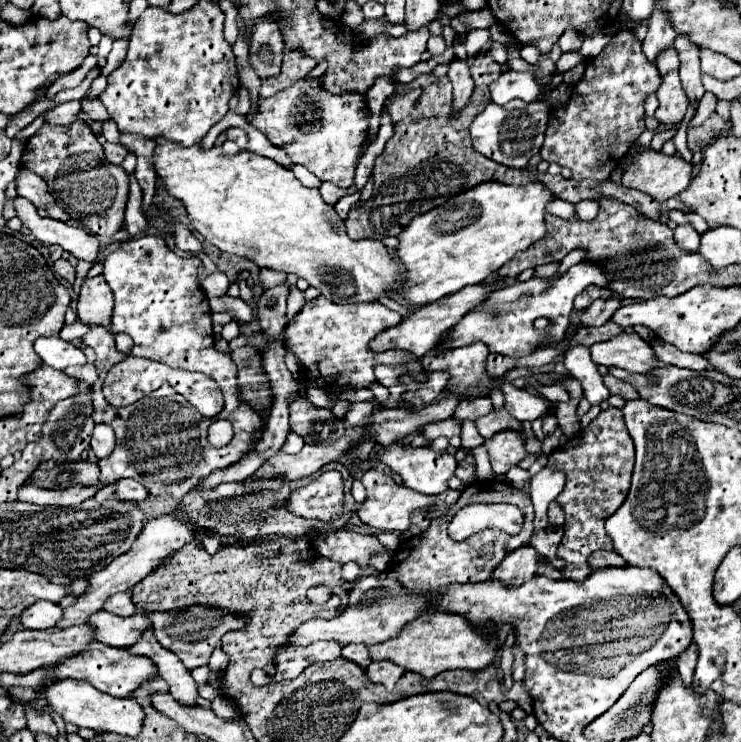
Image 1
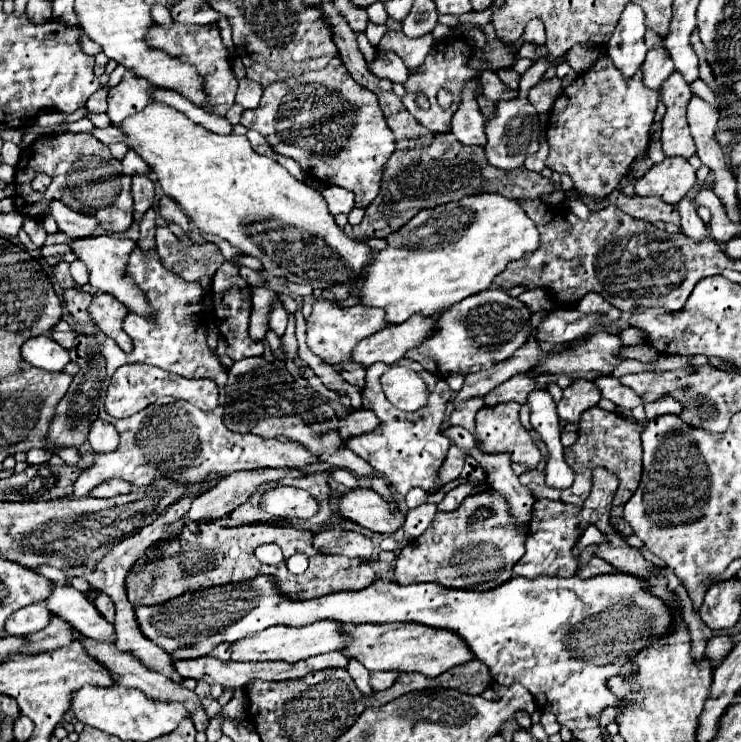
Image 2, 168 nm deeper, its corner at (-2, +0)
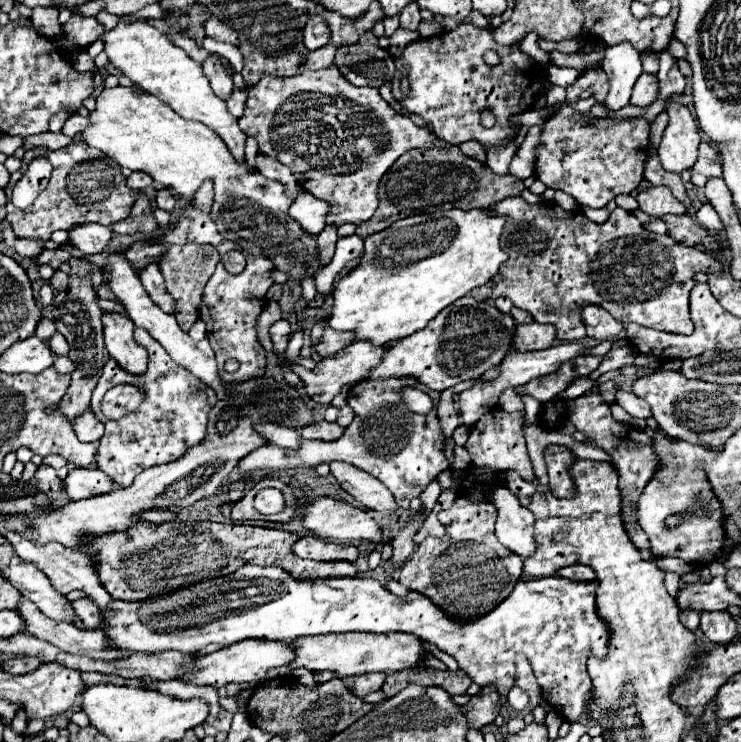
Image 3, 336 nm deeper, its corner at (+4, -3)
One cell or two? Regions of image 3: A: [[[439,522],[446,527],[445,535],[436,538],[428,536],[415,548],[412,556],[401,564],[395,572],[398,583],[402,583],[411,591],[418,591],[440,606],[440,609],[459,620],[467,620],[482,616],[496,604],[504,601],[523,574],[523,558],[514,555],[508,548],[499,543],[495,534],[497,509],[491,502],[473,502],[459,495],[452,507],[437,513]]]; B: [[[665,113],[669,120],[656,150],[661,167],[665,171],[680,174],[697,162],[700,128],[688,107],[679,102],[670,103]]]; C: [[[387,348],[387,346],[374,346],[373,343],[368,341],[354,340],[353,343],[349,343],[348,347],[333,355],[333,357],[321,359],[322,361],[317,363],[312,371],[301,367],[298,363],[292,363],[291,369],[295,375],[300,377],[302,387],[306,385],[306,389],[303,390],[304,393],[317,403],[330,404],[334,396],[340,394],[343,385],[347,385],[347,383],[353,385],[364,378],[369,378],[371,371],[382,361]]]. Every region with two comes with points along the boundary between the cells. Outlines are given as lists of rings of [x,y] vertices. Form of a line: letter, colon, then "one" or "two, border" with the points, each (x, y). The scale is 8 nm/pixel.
A: one
B: one
C: one

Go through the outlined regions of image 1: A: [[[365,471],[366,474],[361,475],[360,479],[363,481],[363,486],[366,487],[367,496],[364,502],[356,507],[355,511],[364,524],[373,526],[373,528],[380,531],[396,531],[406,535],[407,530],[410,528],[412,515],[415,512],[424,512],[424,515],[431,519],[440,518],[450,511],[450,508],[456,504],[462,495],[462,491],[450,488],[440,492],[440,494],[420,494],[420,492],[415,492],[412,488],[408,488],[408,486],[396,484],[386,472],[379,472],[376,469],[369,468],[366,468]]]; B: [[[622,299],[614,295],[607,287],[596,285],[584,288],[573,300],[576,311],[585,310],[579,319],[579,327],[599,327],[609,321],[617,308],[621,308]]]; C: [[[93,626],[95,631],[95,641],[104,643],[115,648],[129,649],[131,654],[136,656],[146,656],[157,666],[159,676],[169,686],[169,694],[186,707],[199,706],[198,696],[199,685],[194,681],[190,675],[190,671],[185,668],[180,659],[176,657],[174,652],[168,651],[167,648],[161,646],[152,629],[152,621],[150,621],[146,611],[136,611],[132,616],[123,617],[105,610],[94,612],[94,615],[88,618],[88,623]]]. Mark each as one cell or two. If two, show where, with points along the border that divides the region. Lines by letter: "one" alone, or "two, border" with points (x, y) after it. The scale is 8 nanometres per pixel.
A: one
B: two, border (613, 295), (605, 299), (597, 298), (584, 309)
C: two, border (151, 629), (148, 628), (128, 648)

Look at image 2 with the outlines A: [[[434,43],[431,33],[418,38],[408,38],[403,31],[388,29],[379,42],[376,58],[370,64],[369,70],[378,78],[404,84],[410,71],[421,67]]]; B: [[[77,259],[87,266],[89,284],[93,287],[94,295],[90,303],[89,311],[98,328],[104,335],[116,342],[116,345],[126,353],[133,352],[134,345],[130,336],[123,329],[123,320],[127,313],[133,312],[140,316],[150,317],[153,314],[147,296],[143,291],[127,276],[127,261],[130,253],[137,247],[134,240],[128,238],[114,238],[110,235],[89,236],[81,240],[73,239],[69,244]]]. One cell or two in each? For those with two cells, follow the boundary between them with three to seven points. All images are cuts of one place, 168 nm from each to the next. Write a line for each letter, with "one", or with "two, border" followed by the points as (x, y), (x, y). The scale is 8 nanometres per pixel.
A: two, border (377, 49), (382, 52), (392, 51), (409, 71)
B: two, border (94, 292), (110, 293), (129, 311)

